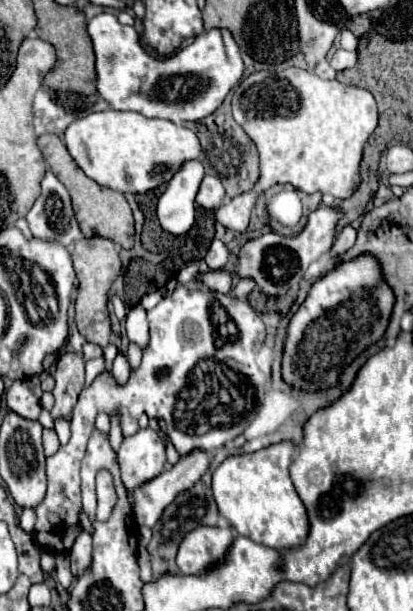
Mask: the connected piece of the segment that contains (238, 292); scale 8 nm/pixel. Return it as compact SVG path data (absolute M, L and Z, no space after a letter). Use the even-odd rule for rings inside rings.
M241 278L241 280L237 280L237 282L235 282L233 294L235 294L237 298L247 298L247 296L249 296L249 292L251 292L255 286L257 286L257 284L255 284L255 280L253 280L253 278Z

